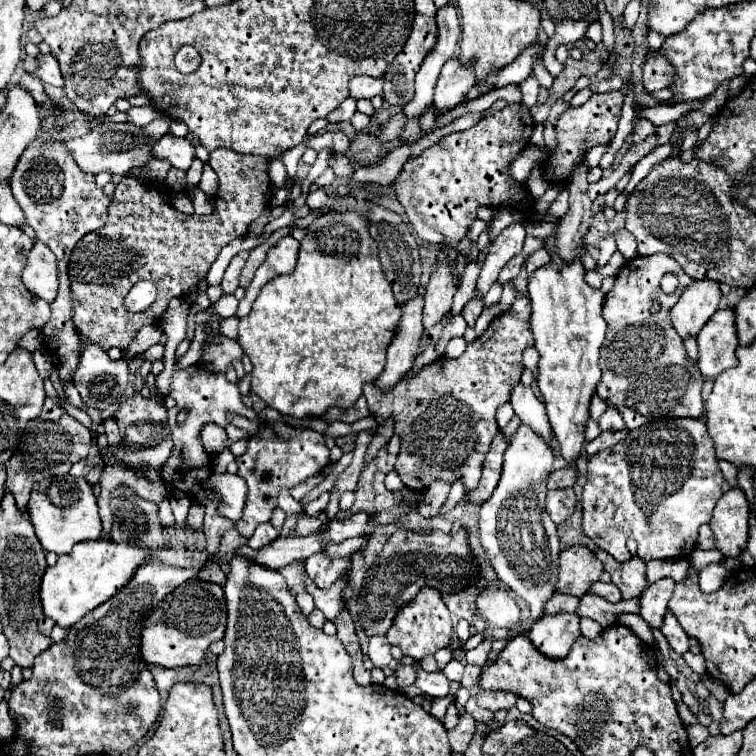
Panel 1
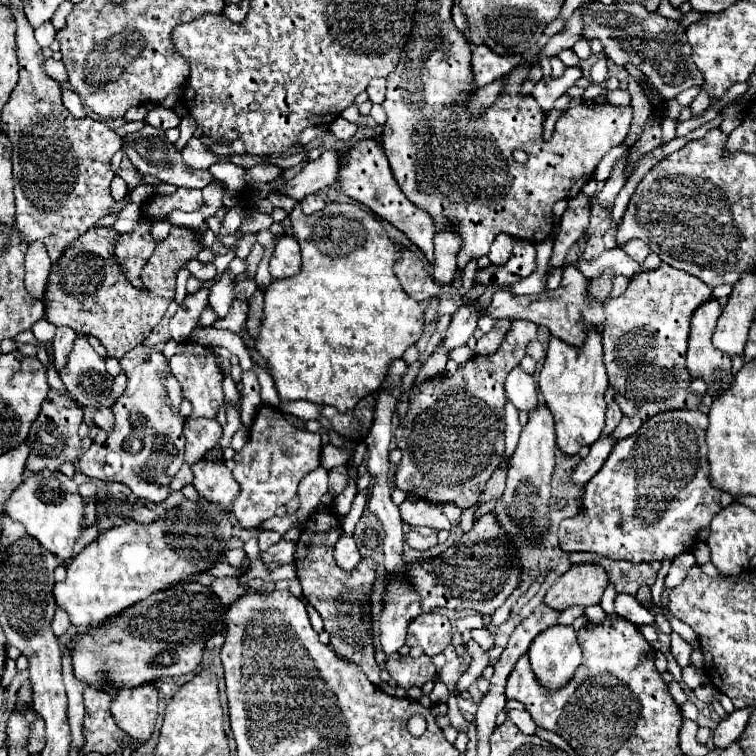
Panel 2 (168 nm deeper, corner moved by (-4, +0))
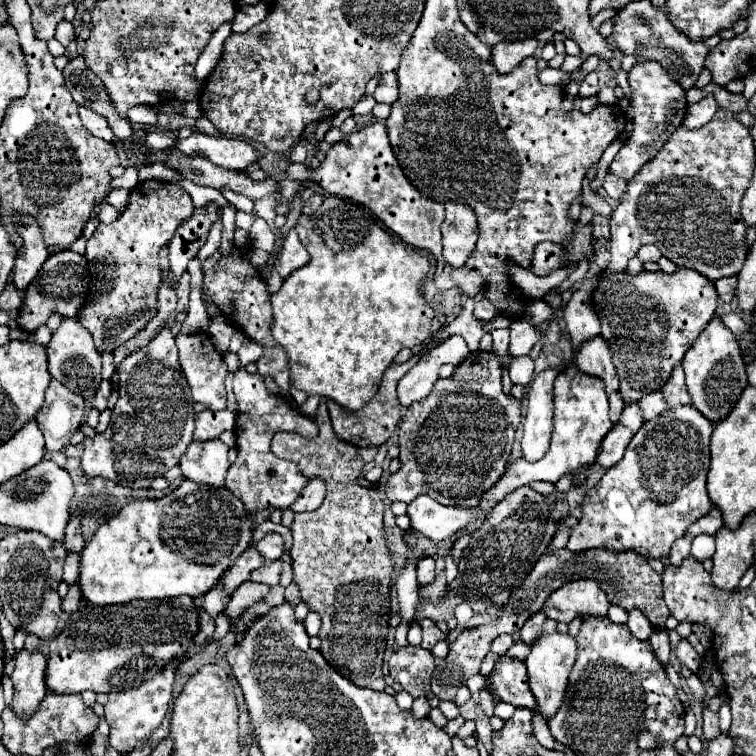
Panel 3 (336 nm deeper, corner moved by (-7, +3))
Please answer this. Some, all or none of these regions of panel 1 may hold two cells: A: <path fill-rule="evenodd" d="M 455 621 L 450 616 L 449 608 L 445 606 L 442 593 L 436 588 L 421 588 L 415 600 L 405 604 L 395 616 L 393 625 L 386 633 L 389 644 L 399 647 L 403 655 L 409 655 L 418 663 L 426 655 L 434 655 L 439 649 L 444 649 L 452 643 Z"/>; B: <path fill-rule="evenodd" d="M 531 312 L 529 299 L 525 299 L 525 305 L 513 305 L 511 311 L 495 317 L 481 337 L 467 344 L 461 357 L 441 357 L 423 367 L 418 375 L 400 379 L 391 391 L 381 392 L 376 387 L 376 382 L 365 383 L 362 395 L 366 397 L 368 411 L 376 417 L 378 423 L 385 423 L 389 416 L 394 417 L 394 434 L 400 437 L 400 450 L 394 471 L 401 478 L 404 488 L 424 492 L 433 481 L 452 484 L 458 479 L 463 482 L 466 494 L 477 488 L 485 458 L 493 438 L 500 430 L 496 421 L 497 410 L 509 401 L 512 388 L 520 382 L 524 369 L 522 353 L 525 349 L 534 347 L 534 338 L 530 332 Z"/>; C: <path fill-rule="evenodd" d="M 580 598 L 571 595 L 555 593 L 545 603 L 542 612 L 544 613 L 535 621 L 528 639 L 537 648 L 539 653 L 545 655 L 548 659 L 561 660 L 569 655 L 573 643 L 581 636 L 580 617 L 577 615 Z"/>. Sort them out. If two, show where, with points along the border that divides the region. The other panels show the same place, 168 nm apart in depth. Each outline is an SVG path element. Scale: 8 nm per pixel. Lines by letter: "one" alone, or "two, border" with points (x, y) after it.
A: one
B: one
C: two, border (576, 612), (564, 611), (544, 614)

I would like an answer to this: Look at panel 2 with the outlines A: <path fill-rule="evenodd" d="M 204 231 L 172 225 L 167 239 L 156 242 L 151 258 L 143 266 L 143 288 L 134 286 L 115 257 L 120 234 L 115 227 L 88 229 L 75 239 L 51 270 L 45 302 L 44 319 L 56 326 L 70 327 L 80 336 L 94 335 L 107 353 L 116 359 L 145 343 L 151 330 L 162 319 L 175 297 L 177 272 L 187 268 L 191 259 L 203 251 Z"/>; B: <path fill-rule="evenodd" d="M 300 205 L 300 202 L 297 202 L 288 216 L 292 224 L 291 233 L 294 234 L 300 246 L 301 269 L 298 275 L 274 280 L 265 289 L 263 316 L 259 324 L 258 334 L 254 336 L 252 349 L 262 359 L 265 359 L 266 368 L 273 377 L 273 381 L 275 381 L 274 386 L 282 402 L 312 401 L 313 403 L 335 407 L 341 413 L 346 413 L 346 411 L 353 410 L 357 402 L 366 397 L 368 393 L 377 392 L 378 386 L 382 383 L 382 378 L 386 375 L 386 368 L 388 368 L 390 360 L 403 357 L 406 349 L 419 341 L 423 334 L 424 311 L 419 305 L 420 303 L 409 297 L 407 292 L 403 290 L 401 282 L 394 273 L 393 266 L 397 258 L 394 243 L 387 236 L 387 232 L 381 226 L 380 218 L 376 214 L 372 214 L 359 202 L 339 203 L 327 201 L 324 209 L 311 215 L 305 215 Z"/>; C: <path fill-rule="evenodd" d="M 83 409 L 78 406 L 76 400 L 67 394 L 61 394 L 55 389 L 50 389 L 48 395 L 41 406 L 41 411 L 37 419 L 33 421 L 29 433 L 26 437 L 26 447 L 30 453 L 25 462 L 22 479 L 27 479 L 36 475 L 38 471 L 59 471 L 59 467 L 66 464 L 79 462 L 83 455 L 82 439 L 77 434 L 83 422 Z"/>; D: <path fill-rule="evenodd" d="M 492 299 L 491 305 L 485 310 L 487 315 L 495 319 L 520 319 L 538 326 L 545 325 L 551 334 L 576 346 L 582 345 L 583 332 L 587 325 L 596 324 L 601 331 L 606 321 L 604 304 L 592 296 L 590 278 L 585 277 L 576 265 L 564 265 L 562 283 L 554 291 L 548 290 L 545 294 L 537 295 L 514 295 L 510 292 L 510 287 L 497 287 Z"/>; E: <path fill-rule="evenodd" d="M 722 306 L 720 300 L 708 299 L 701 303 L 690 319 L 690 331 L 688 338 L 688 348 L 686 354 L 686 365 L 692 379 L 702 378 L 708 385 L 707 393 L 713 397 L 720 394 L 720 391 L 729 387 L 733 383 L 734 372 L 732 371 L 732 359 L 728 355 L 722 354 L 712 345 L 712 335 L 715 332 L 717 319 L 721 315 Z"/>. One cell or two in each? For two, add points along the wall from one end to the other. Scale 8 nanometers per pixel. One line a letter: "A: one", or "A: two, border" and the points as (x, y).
A: one
B: one
C: one
D: one
E: one

